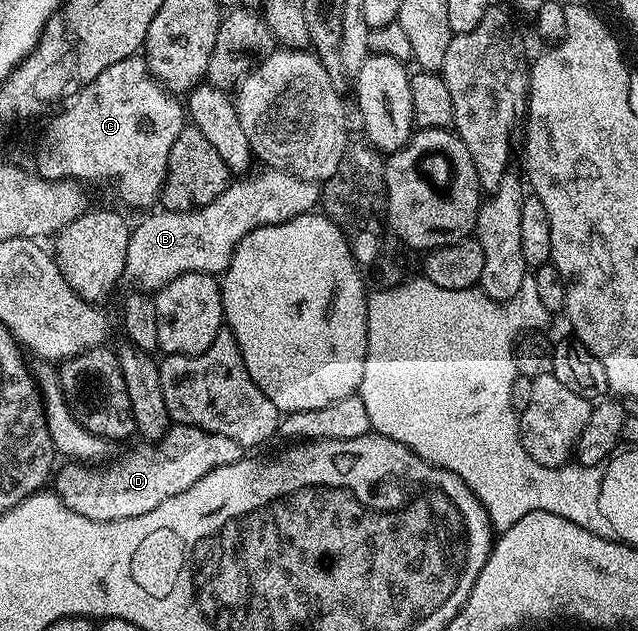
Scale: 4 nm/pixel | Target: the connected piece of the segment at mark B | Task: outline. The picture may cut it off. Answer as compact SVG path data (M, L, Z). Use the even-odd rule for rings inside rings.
M273 168L255 169L245 176L238 176L231 181L216 200L208 204L198 206L194 210L168 210L159 209L159 214L150 214L137 223L133 223L128 244L128 256L126 257L125 281L135 282L135 287L146 292L156 292L164 284L168 284L176 276L188 272L200 272L201 274L221 275L228 268L230 257L234 250L252 232L261 226L271 226L287 222L289 218L295 218L297 214L309 214L322 201L321 185L312 180L298 178L289 174L287 170Z

